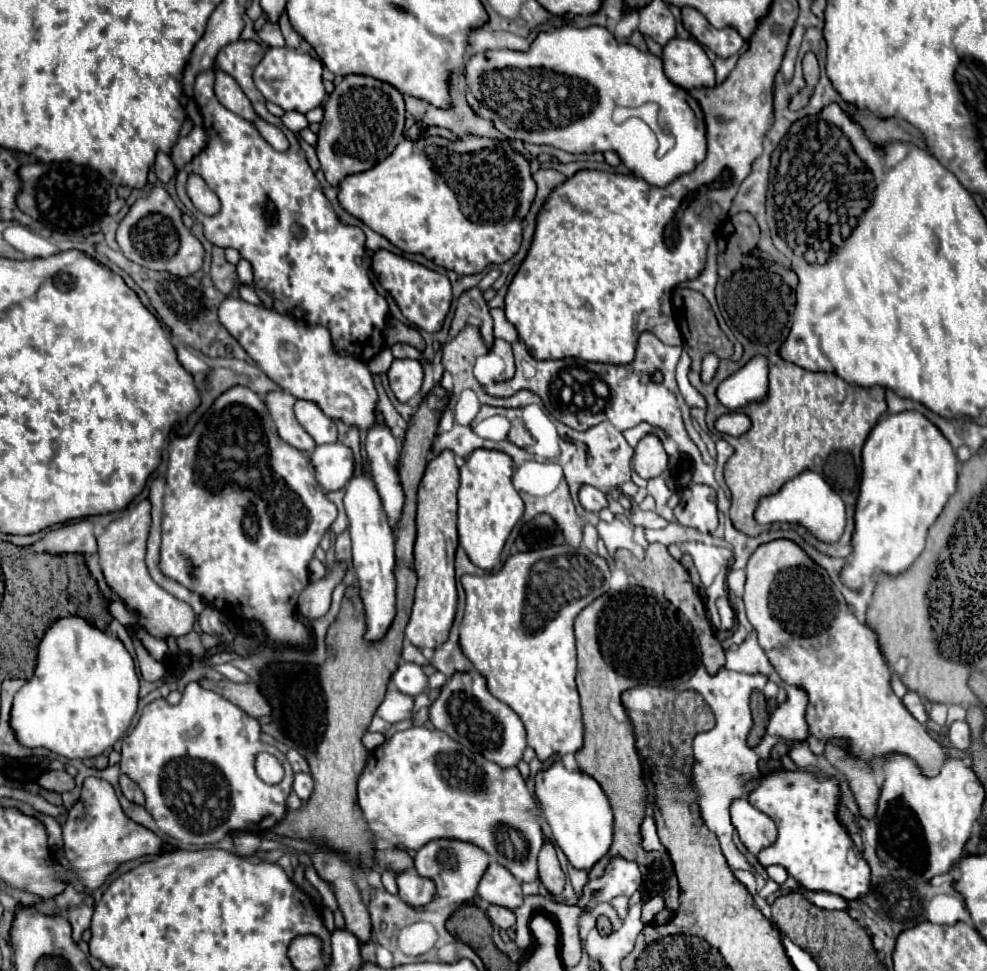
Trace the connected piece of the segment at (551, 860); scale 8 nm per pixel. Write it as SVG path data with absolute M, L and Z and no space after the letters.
M546 843L538 855L538 873L540 873L542 885L548 889L550 895L562 893L566 875L562 873L558 857L556 857L556 849L550 843Z

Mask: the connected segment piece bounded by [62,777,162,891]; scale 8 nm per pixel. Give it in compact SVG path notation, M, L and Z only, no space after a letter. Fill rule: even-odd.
M88 777L84 781L80 799L68 811L62 835L66 859L70 861L76 875L82 879L86 891L98 889L120 863L138 859L142 855L160 853L162 847L162 839L156 833L146 831L146 827L138 827L138 823L130 821L124 815L112 785L98 777Z

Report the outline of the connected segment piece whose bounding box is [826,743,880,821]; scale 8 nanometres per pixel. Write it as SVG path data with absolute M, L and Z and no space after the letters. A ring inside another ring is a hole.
M828 743L826 745L826 759L844 773L848 779L848 785L854 793L854 799L858 803L860 815L868 821L874 819L876 815L876 803L880 797L880 781L876 773L870 769L866 761L854 759L848 753L844 753L840 747Z

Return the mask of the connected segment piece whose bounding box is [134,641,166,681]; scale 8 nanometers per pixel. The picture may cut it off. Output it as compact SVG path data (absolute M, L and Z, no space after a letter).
M134 641L134 647L136 647L136 655L138 655L138 669L140 669L140 675L142 679L146 681L158 681L166 675L166 667L164 663L158 663L150 657L150 653L138 643Z

